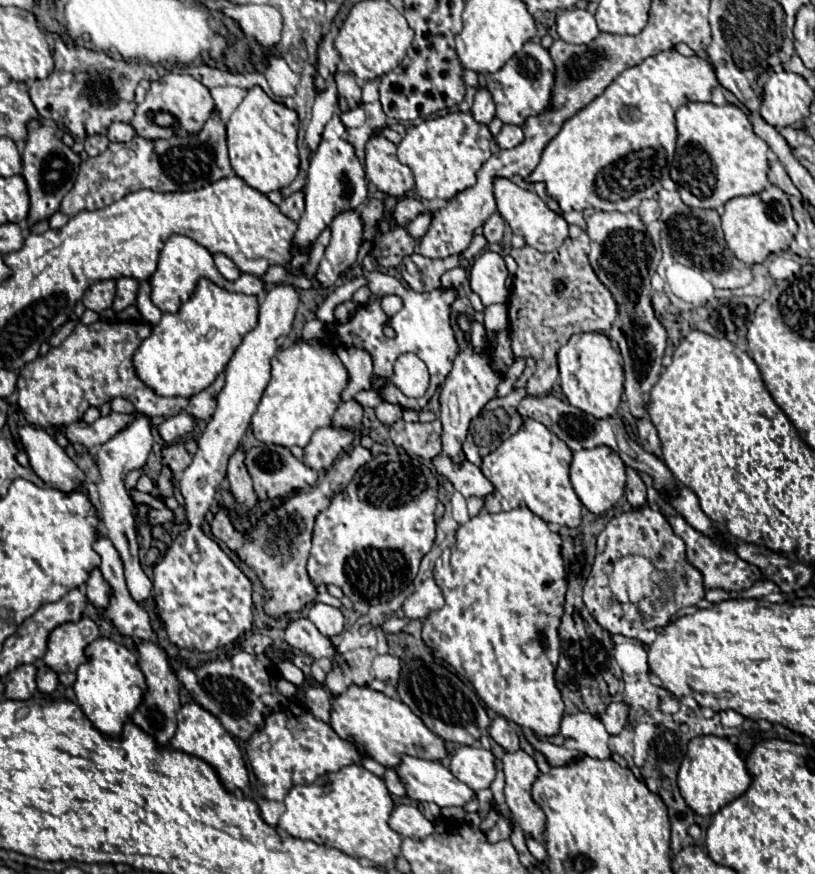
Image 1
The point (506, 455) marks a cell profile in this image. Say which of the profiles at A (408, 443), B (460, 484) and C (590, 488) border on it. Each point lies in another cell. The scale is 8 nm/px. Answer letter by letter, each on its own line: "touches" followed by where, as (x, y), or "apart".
A: apart
B: touches (489, 481)
C: touches (571, 482)

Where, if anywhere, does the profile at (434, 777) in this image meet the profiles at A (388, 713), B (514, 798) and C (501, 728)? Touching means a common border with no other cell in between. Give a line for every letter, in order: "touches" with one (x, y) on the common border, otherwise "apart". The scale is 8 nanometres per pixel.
A: touches (416, 757)
B: apart
C: apart

